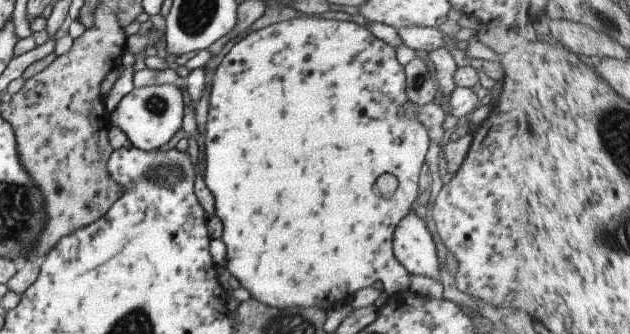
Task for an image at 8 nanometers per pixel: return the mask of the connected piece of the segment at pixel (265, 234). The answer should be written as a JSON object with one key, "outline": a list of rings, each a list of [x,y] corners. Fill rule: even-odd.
{"outline":[[[300,16],[252,31],[230,46],[214,70],[208,92],[203,180],[214,200],[214,214],[222,223],[220,240],[225,246],[224,269],[249,293],[250,299],[276,308],[324,308],[324,302],[334,308],[347,304],[357,290],[371,287],[374,282],[381,282],[388,297],[408,289],[408,274],[393,254],[392,232],[414,206],[418,172],[430,144],[427,130],[418,122],[417,112],[418,107],[412,106],[406,98],[403,66],[396,61],[393,48],[354,22]],[[382,174],[392,174],[396,178],[396,188],[390,196],[382,196],[374,188],[376,178]]]}

